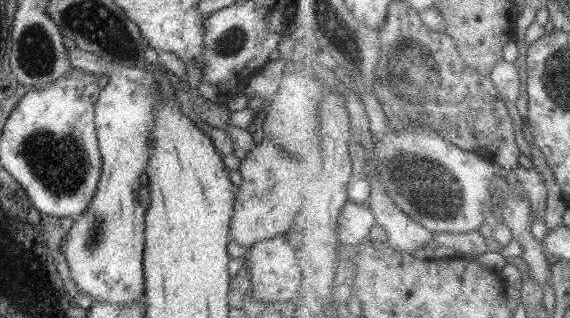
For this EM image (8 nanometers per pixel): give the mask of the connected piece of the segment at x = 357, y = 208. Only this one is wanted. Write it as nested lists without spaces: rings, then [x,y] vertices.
[[[352,201],[345,206],[340,218],[339,239],[349,246],[370,243],[370,237],[379,225],[371,206]]]

